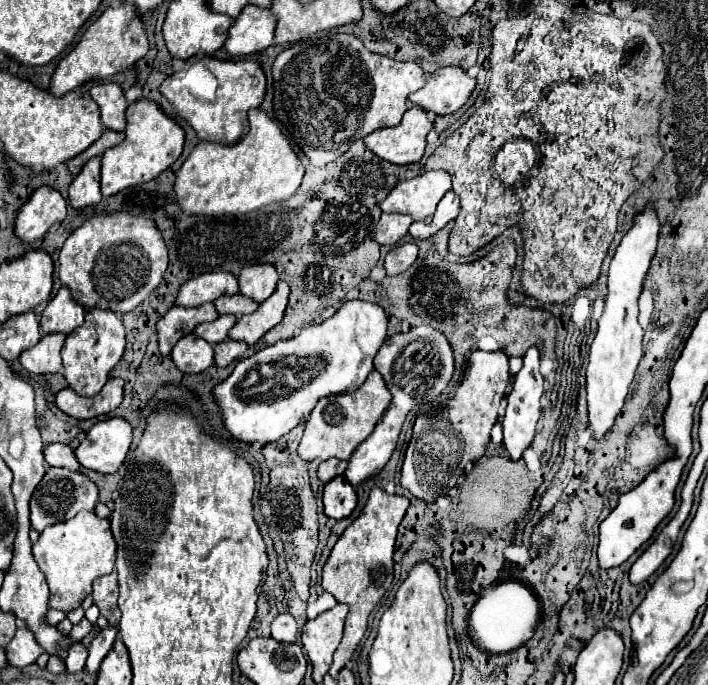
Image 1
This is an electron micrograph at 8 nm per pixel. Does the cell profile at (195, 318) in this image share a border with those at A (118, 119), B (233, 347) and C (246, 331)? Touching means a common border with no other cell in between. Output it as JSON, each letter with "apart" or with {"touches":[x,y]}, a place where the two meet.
{"A":"apart","B":"apart","C":"apart"}

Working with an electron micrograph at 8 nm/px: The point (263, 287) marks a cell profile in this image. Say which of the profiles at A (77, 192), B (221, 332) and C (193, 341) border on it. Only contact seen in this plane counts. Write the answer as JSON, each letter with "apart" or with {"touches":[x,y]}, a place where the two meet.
{"A":"apart","B":"apart","C":"apart"}

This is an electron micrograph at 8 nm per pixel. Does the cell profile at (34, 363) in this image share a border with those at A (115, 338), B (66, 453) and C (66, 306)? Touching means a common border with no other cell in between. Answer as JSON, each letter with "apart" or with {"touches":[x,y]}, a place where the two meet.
{"A":{"touches":[61,355]},"B":"apart","C":{"touches":[54,332]}}

